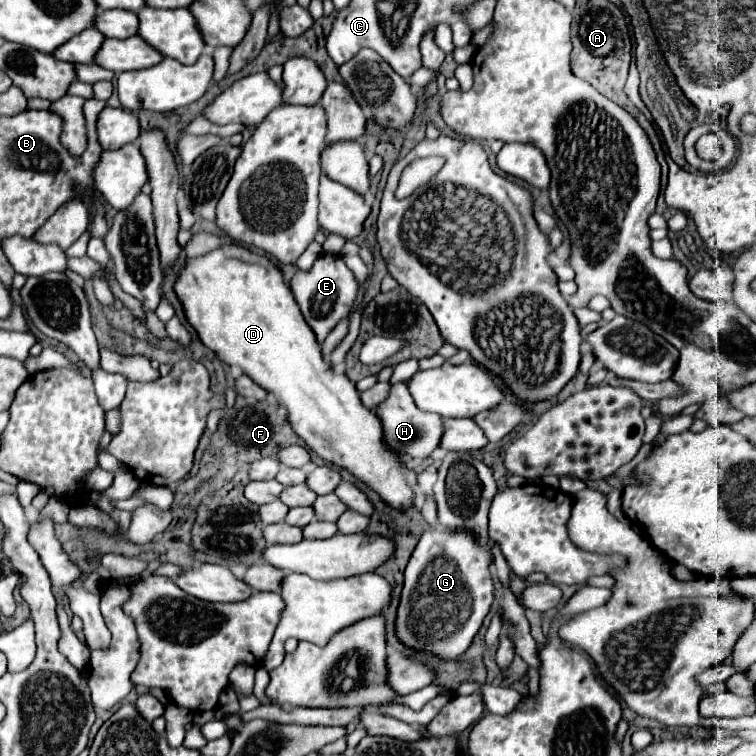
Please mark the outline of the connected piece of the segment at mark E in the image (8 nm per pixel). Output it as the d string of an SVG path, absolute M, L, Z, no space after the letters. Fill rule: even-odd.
M320 254L310 270L296 270L296 274L290 280L290 288L294 292L294 298L300 306L300 312L312 332L316 334L318 342L322 344L324 338L330 334L330 330L348 316L350 306L358 292L358 282L352 274L352 270L344 264L344 260L336 254Z

